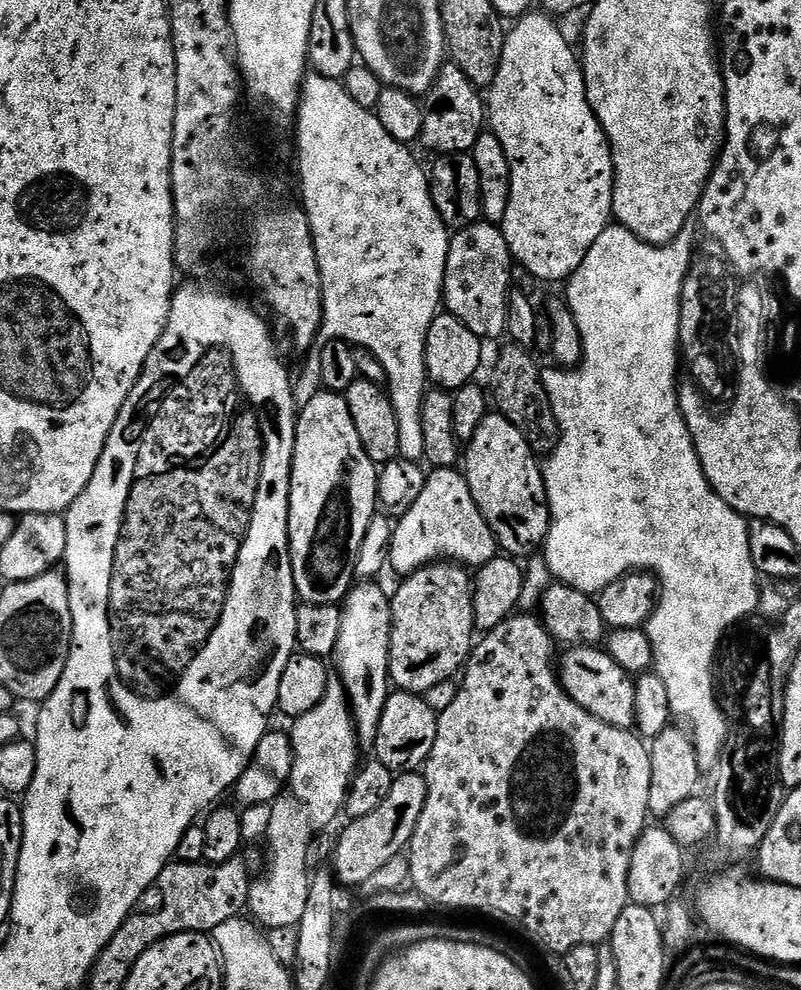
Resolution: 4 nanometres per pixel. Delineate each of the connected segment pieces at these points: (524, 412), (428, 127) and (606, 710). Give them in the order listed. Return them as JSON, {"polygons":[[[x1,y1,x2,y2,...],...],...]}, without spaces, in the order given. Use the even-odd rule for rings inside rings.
{"polygons":[[[505,343,505,348,501,350,500,357,496,360,496,396,494,392,494,404,498,407,499,415,505,416,510,422,514,422,514,426,518,426,518,430,522,430,522,438,526,438,526,442,537,454,547,454,554,450,554,446,560,441,560,427,554,418,554,410,550,406,550,398,546,394,546,386,544,385,544,377,542,368,536,365,533,354,527,348,519,348,517,344]],[[451,62,445,63,438,78,433,82,432,88,426,93,424,121,420,131,422,144,425,144,432,154,471,153,474,142,478,142,480,133,485,131,485,128,485,97,470,82,470,78,462,74,460,67]],[[572,646,567,649,564,657,558,660,558,675,560,685,566,690,582,710,594,714,602,722,615,728,631,729,636,722,634,710,634,690,636,689,633,677,622,666,614,662,607,651,599,647,581,648]]]}

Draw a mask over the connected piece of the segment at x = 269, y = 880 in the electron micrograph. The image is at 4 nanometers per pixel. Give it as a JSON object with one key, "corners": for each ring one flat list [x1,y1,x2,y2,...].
{"corners":[[329,679,322,702,318,702,314,710,295,717,293,724,296,725,290,728,290,735,296,757,286,785,287,794,281,794,271,803,272,813,266,837,268,873,261,880,253,879,248,892,247,911,253,912,251,915,268,930,295,929,302,914,306,914,310,879,306,850,310,850,310,842,315,836,331,829,336,815,341,815,352,777,358,768,356,723,341,679]]}

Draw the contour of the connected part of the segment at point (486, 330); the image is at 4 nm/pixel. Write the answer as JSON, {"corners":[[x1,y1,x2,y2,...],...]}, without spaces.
{"corners":[[477,222,453,231,448,241,442,297,447,315,458,318,462,326,474,330,474,334,485,342,503,337,508,330,508,294,513,287,512,268,512,251,497,225]]}

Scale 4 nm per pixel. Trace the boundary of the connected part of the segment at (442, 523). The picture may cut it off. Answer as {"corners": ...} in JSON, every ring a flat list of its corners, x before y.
{"corners":[[455,467,437,468,429,471,427,477,418,502,395,521,392,549,388,555,391,571,403,578,427,564,455,562,461,566,481,566,496,558,496,539,470,494,463,471]]}

